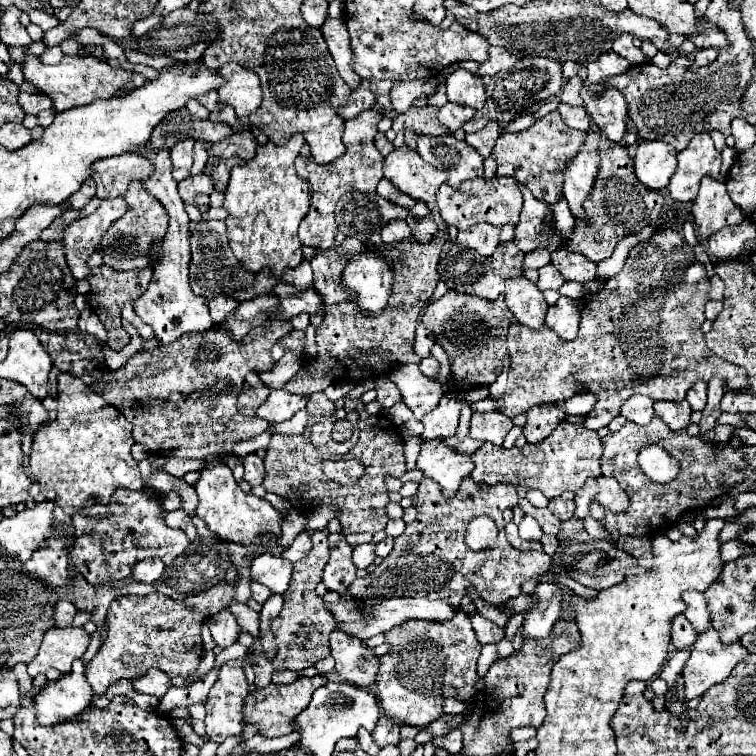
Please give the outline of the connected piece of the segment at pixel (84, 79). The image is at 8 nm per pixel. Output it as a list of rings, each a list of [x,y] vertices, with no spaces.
[[[24,48],[24,60],[20,62],[20,68],[24,72],[24,80],[34,84],[40,92],[52,98],[56,112],[74,108],[74,106],[86,106],[100,98],[112,98],[118,90],[124,90],[124,84],[130,82],[130,72],[124,68],[112,68],[108,62],[100,62],[92,56],[64,56],[60,64],[48,66],[42,64],[38,56],[34,56],[28,48]]]

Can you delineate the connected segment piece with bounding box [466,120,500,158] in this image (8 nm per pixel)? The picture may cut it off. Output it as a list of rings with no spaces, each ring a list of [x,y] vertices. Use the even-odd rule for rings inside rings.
[[[490,120],[482,130],[474,132],[474,134],[466,134],[466,142],[478,150],[478,154],[482,154],[484,158],[490,156],[494,144],[496,144],[496,138],[500,134],[500,126],[496,120]]]

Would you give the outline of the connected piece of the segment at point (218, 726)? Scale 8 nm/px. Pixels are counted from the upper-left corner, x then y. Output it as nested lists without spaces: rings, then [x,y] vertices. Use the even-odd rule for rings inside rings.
[[[228,660],[218,674],[218,680],[204,700],[206,706],[206,736],[214,742],[222,742],[228,736],[240,734],[242,704],[248,694],[248,680],[242,670],[242,660]]]

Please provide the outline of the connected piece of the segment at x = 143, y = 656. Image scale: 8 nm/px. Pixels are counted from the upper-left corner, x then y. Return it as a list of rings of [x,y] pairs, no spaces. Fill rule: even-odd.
[[[226,580],[196,594],[196,596],[186,596],[182,600],[174,600],[166,594],[154,592],[148,596],[122,596],[116,598],[108,610],[106,616],[106,624],[108,624],[108,636],[104,638],[102,648],[98,650],[98,654],[86,664],[84,668],[84,678],[88,680],[88,684],[92,686],[92,702],[100,696],[106,694],[108,686],[114,684],[120,678],[128,678],[134,680],[138,674],[148,672],[150,668],[158,668],[162,672],[166,672],[168,676],[190,676],[196,672],[196,666],[204,654],[202,648],[202,636],[200,636],[200,626],[202,620],[210,614],[220,612],[222,608],[226,608],[226,604],[234,598],[236,594],[236,584],[228,584]]]

